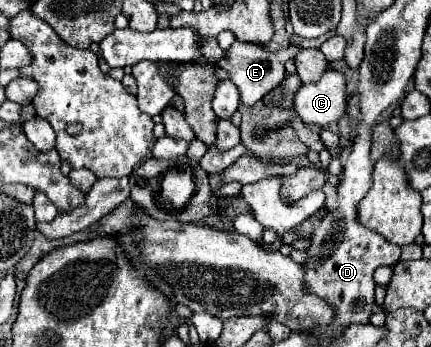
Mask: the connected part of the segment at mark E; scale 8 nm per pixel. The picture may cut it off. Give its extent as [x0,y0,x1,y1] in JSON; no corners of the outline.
[219,40,299,106]

